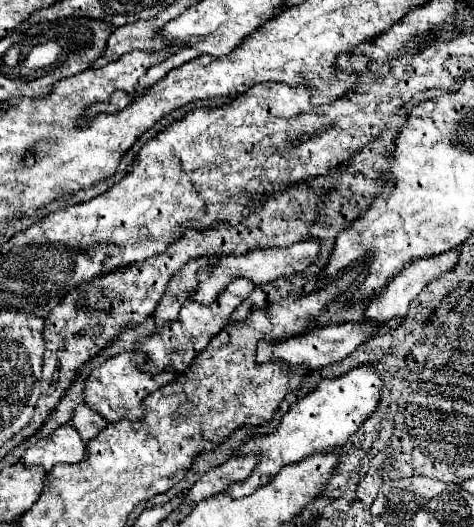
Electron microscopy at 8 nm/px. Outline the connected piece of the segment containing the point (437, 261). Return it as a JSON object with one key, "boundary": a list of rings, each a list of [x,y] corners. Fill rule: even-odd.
{"boundary":[[[450,250],[450,252],[438,254],[438,256],[434,256],[434,258],[414,260],[414,262],[408,264],[398,276],[394,276],[394,280],[382,290],[380,296],[376,296],[376,298],[372,298],[372,300],[368,302],[368,306],[364,308],[364,318],[370,320],[370,322],[376,322],[376,324],[388,324],[388,322],[394,320],[394,318],[406,316],[410,302],[420,294],[420,290],[422,290],[430,280],[434,280],[438,274],[450,270],[450,268],[456,264],[456,258],[458,258],[458,252],[456,252],[456,250]]]}

